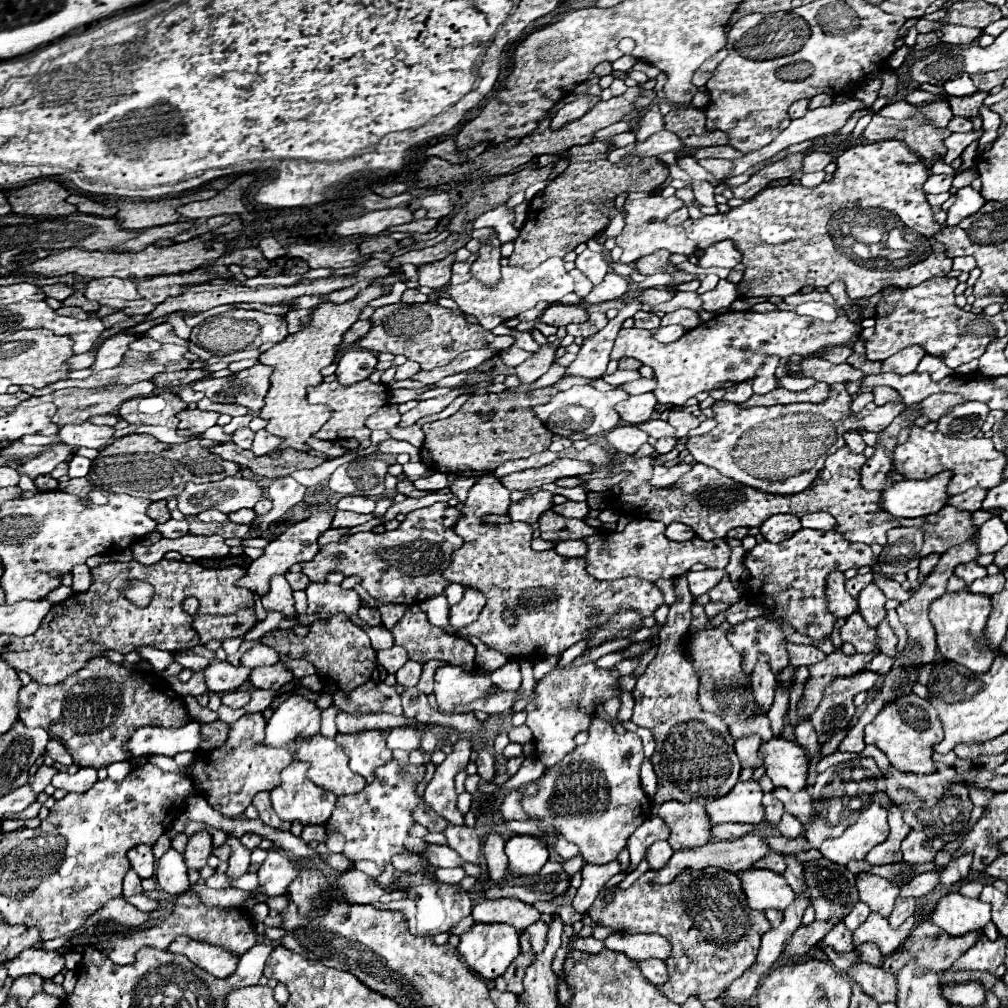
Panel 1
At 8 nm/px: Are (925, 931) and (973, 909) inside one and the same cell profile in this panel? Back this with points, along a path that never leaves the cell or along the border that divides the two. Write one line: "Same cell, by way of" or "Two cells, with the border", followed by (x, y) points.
Two cells, with the border (929, 919), (934, 924), (936, 924), (936, 926), (942, 928), (944, 932), (950, 934), (950, 936), (965, 936), (967, 933), (983, 930)

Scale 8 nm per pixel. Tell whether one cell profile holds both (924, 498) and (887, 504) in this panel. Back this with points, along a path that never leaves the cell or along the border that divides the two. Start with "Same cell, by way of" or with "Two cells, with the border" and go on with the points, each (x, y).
Same cell, by way of (906, 501)

